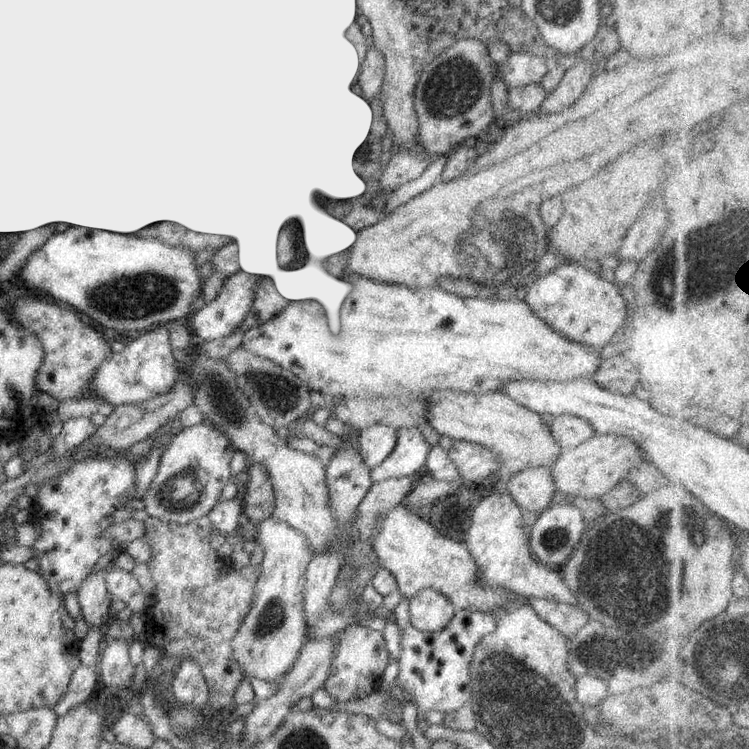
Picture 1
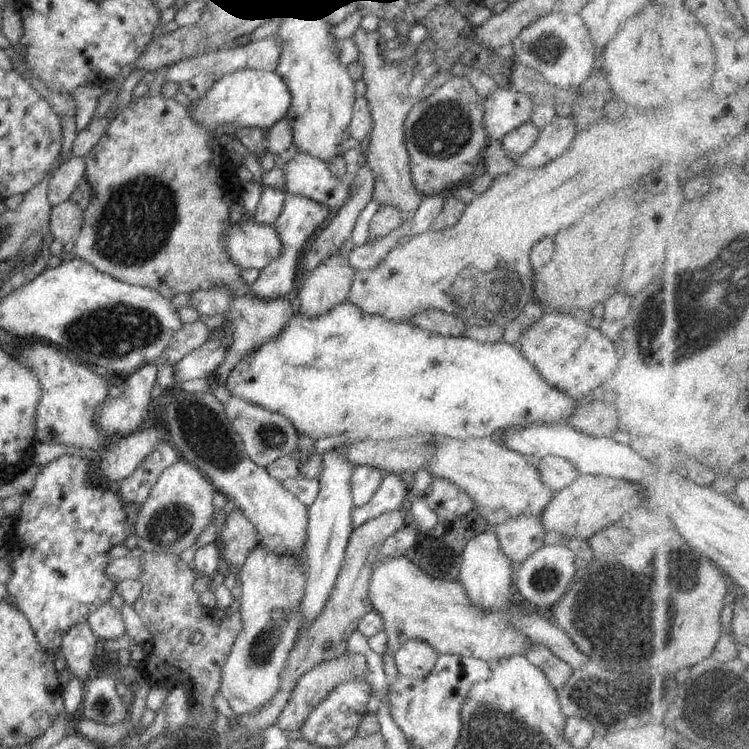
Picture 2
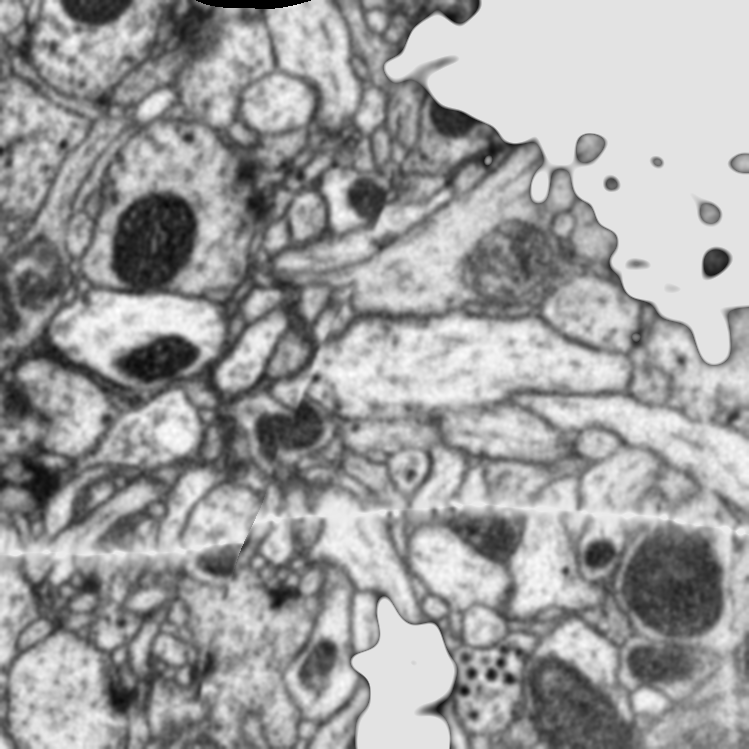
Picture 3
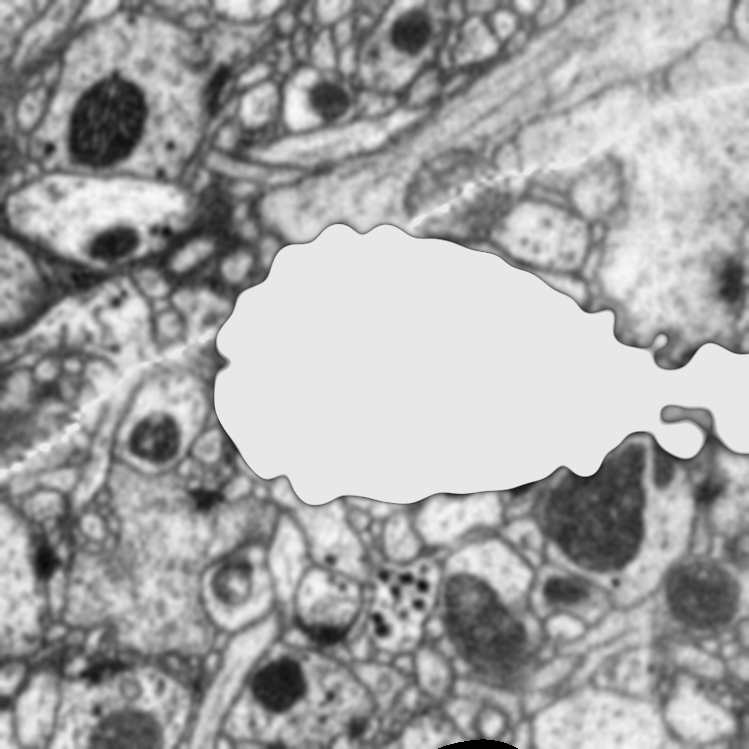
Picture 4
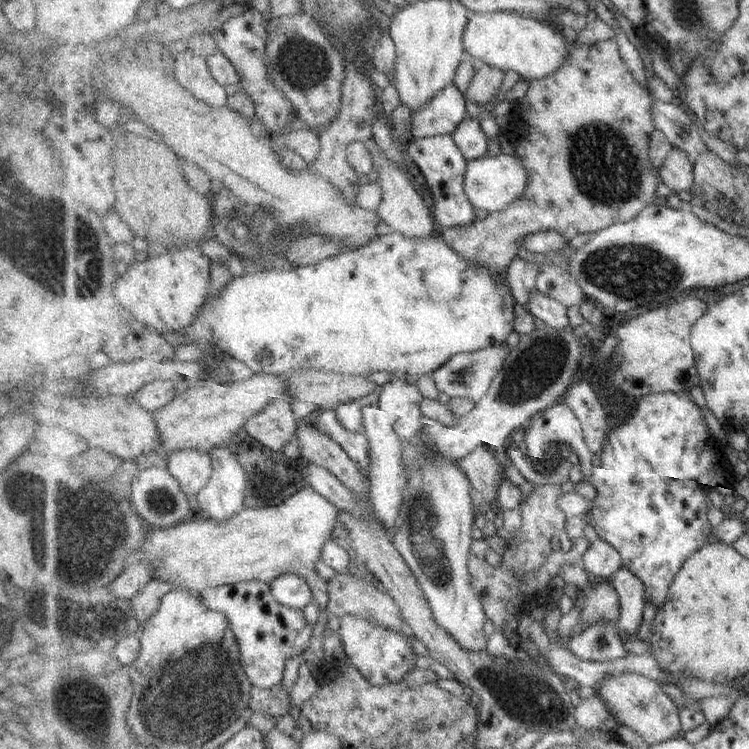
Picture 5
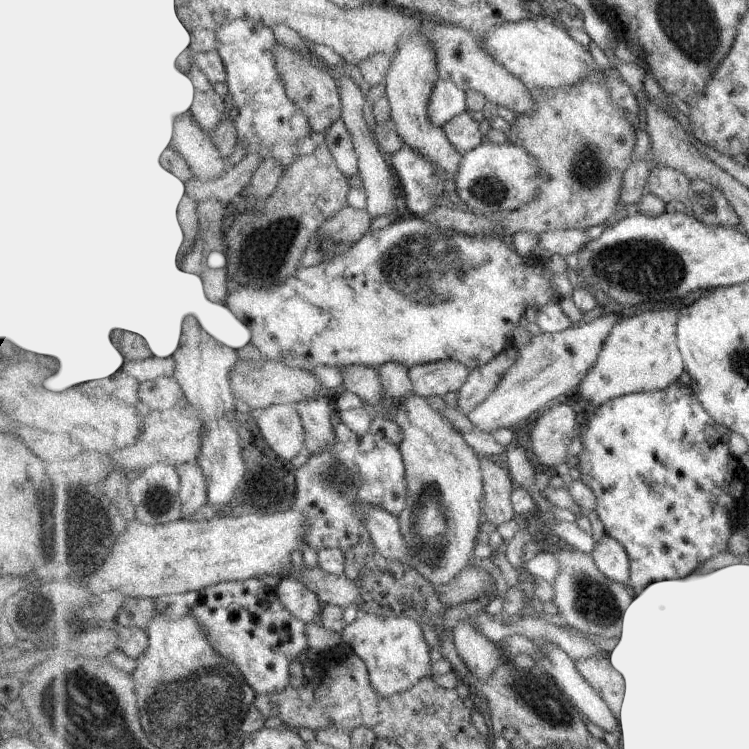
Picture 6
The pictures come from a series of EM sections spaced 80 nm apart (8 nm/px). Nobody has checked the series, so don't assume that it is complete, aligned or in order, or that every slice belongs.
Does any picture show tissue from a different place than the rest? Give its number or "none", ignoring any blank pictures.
none

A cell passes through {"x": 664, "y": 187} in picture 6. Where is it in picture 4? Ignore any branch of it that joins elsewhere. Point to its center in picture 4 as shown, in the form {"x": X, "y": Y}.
{"x": 30, "y": 109}

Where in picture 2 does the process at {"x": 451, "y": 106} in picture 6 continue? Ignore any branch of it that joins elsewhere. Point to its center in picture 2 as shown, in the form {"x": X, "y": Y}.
{"x": 305, "y": 175}

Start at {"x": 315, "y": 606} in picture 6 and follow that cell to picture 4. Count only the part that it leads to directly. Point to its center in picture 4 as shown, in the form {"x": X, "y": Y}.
{"x": 400, "y": 543}

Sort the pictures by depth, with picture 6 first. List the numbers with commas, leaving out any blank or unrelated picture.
6, 5, 2, 1, 3, 4

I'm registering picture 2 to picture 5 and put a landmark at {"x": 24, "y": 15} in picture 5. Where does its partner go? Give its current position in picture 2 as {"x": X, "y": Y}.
{"x": 720, "y": 90}

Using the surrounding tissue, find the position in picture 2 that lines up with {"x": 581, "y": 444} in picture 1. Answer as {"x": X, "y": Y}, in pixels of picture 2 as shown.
{"x": 567, "y": 487}

